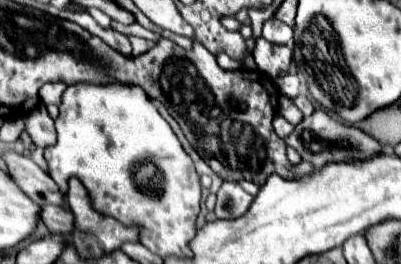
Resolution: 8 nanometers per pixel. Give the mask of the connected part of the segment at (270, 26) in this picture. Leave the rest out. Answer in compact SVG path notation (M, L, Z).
M269 18L263 24L263 38L273 44L287 44L293 38L293 28L277 18Z

